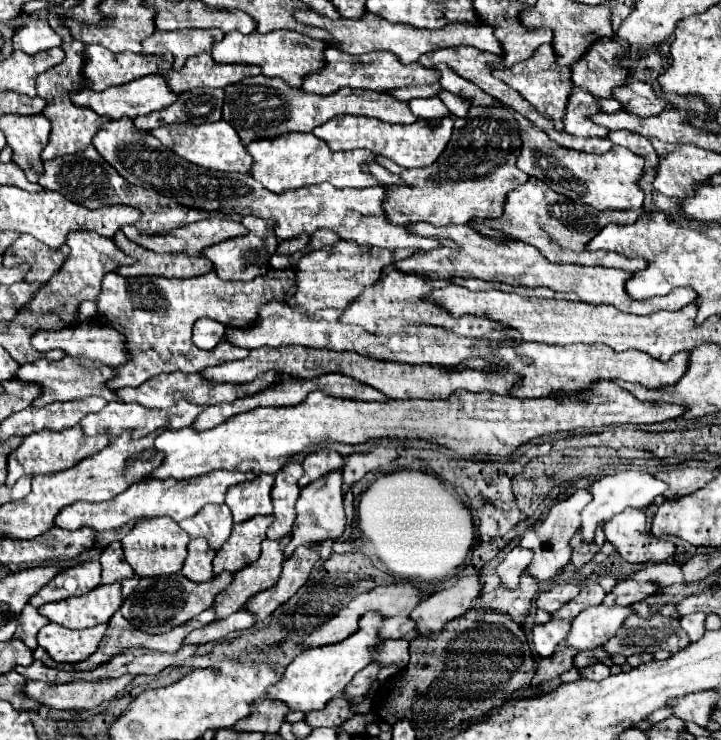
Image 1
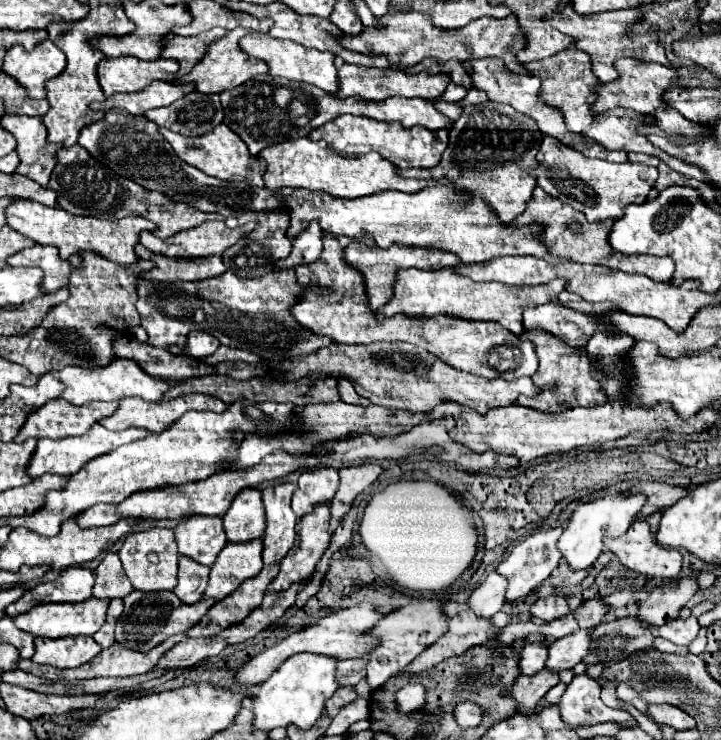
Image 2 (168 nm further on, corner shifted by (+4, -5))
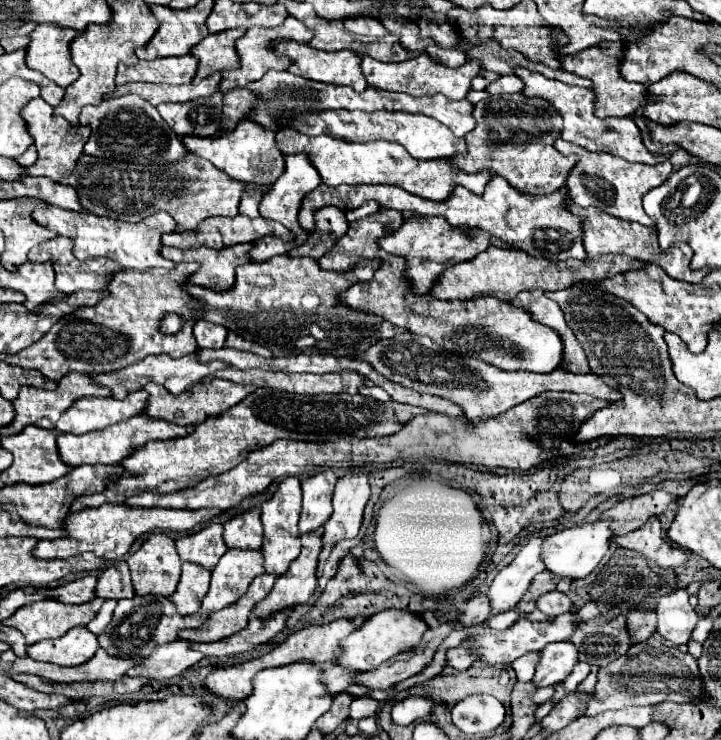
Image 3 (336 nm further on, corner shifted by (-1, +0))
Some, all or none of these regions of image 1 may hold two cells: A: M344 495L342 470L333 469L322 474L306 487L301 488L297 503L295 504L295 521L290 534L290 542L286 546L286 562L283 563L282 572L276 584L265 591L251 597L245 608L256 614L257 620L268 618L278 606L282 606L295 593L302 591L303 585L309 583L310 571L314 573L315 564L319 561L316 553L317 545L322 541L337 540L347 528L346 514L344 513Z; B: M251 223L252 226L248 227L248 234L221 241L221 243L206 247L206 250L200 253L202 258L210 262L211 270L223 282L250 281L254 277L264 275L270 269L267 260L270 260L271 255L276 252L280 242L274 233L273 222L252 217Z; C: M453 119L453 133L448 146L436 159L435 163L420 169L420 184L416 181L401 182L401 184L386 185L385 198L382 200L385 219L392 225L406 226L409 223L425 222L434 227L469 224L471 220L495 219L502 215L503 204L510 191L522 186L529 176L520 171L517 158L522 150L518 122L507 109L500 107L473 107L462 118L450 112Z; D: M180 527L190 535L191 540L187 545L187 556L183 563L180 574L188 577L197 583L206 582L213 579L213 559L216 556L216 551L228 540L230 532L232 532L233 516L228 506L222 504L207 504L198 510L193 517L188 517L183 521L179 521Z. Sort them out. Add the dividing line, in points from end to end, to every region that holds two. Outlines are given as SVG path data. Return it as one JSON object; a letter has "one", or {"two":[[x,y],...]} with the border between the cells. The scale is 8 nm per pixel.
{"A":{"two":[[315,546],[299,545],[289,558]]},"B":"one","C":"one","D":{"two":[[191,539],[196,536],[203,536],[215,552]]}}

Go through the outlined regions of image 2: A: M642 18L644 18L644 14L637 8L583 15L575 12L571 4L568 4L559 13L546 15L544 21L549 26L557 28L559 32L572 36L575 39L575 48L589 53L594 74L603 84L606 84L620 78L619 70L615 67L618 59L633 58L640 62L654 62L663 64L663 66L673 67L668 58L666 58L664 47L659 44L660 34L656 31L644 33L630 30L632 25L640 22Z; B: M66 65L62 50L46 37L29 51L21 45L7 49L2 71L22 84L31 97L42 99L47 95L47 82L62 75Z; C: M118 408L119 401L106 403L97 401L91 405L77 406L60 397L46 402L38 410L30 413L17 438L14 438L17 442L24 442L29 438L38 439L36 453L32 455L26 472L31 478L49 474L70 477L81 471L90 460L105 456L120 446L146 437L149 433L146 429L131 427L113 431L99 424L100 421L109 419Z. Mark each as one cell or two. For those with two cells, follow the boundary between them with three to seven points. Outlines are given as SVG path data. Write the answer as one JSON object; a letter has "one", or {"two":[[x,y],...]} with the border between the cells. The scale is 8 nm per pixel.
{"A":"one","B":"one","C":{"two":[[98,423],[84,435],[70,436],[68,438],[38,439]]}}

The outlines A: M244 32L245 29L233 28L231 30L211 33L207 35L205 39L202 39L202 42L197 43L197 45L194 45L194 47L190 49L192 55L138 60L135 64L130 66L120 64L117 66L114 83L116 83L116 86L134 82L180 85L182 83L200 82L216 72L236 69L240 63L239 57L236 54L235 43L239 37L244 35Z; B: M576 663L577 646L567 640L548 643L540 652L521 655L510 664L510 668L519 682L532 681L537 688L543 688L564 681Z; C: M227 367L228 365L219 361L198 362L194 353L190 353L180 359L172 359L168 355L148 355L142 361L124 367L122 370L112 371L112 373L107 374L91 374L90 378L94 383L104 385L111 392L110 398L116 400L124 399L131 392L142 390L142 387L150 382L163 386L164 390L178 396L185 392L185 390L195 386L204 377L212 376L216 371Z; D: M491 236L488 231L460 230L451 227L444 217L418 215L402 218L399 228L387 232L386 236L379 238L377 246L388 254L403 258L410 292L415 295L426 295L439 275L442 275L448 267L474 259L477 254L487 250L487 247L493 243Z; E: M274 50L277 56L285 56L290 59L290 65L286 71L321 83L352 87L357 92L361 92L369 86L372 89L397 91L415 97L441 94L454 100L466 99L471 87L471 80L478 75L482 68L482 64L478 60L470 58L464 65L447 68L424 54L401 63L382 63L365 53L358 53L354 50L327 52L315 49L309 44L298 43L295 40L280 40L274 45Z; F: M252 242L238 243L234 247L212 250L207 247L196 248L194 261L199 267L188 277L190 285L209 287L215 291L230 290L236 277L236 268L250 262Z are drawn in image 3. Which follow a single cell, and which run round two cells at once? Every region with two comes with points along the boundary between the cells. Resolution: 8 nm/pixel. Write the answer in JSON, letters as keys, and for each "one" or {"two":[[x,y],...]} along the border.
{"A":{"two":[[192,55],[197,60],[197,69],[192,81]]},"B":{"two":[[540,652],[536,666],[532,680]]},"C":"one","D":"one","E":{"two":[[356,52],[361,74],[368,85]]},"F":"one"}

